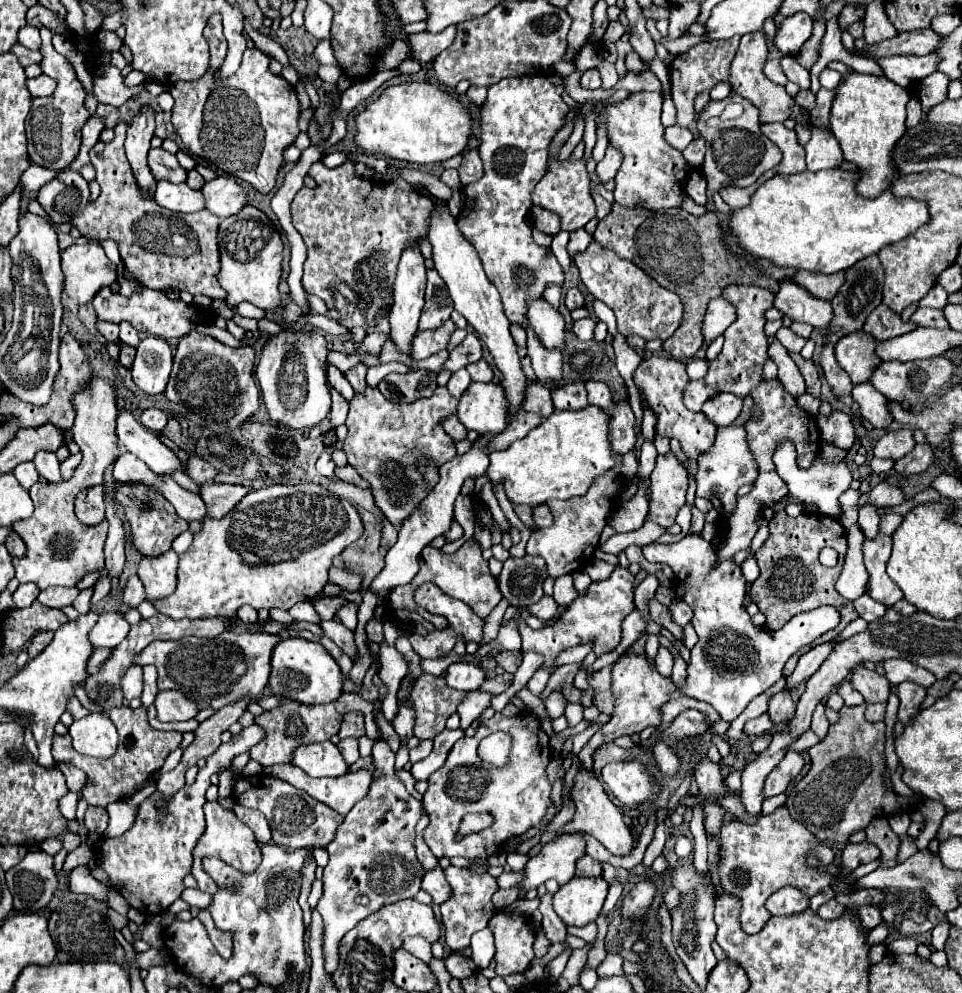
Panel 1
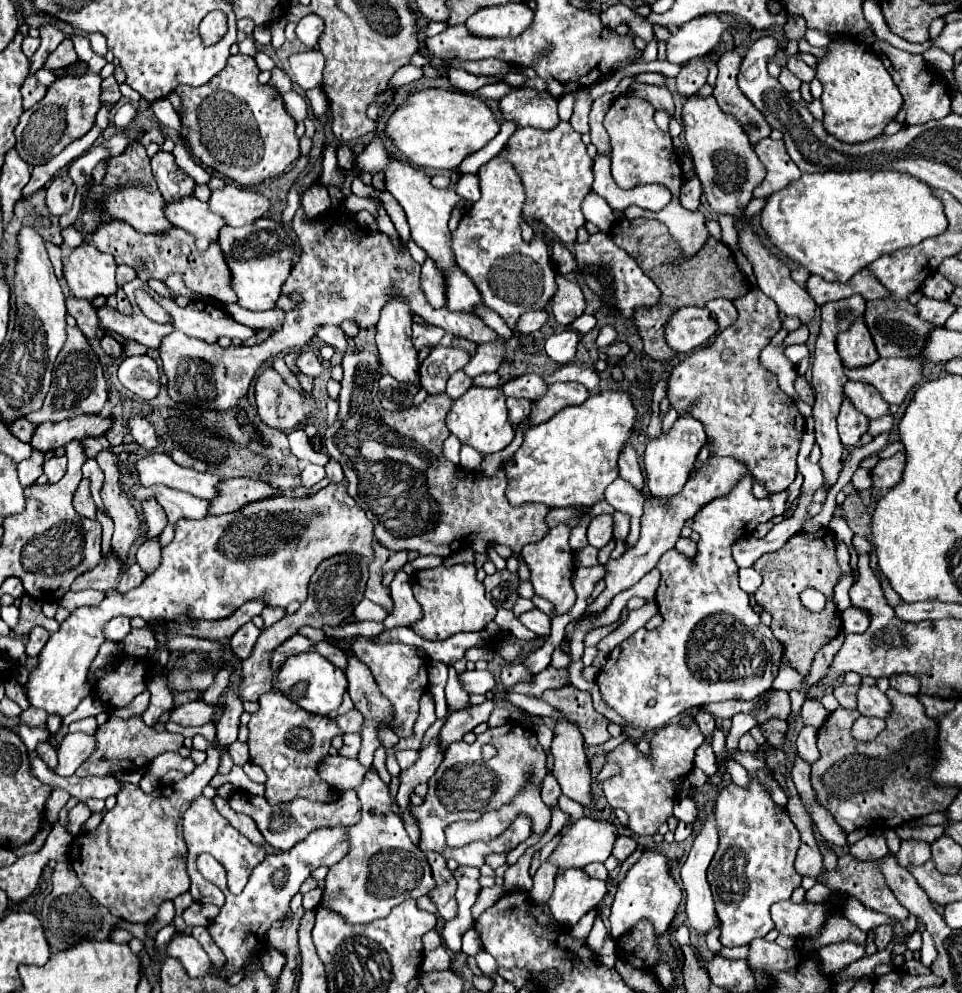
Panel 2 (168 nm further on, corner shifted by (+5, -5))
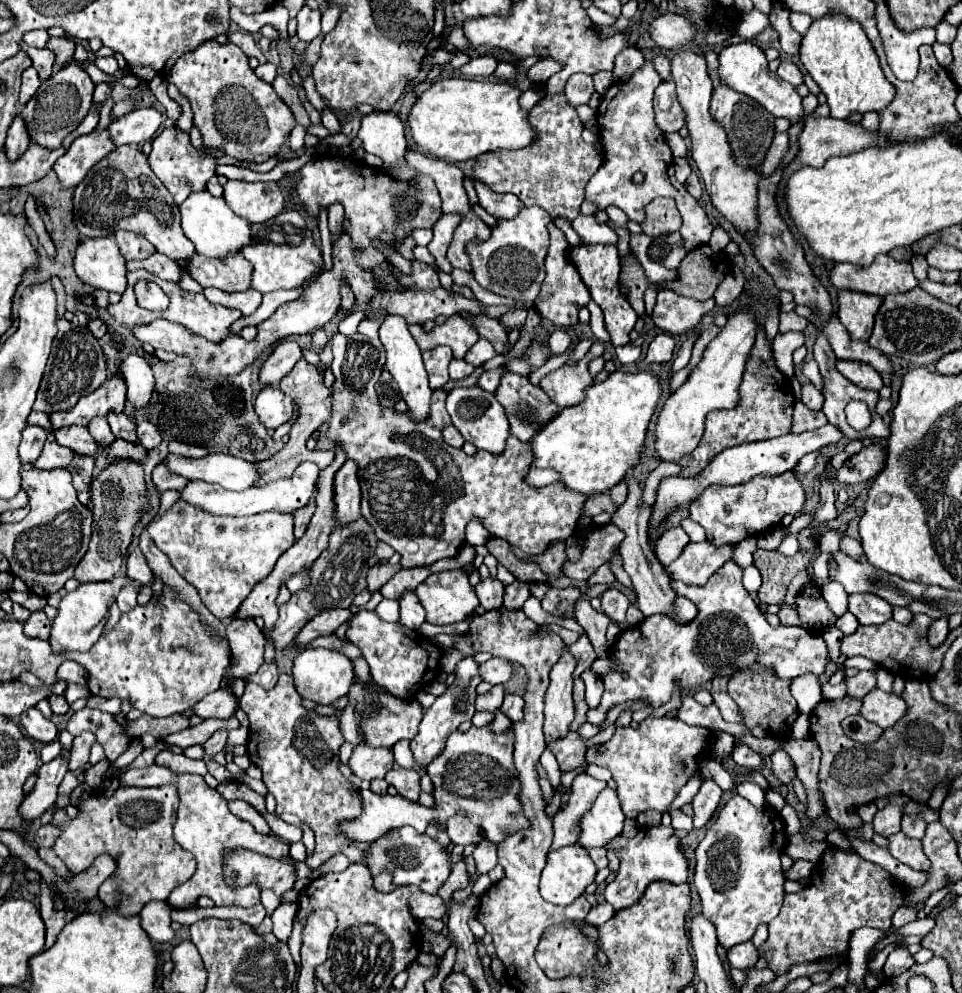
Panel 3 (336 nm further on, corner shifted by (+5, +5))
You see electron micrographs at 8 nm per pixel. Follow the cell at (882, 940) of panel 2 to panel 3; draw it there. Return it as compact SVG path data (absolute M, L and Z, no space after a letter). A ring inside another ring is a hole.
M828 846L812 870L810 884L800 892L784 896L780 914L768 924L768 938L760 946L760 956L766 958L766 954L772 950L772 956L768 958L768 968L776 976L786 974L790 970L790 966L794 966L794 964L818 962L818 960L832 958L832 956L846 958L848 948L850 948L848 940L856 928L870 926L870 928L878 928L878 930L888 930L892 924L892 914L902 906L918 910L916 904L912 904L908 900L906 888L900 888L888 870L884 870L882 866L878 866L874 862L860 858L858 854L854 854L850 850Z

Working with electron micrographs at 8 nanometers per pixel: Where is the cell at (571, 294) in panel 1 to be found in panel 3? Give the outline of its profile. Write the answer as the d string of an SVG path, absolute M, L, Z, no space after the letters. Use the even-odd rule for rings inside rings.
M550 222L550 246L548 246L548 254L544 258L546 278L544 278L544 282L540 286L540 294L538 294L536 302L534 302L534 308L540 312L542 318L554 322L556 326L576 326L578 324L578 310L592 300L588 288L584 286L584 282L582 282L576 266L568 258L566 250L568 250L568 242L564 238L564 232L558 230Z

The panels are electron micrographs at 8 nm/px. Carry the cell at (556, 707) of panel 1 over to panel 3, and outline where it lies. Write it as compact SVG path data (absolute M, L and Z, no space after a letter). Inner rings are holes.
M514 582L514 584L510 584L510 586L506 588L506 594L504 594L504 606L506 606L508 610L520 608L528 596L530 596L528 586L524 586L524 582Z

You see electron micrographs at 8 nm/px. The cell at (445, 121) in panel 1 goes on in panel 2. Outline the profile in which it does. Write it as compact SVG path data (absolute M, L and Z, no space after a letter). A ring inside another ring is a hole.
M428 88L410 94L406 102L390 114L384 134L396 144L412 166L452 170L468 154L486 146L498 134L498 130L500 124L486 102L482 102L478 96L458 90Z

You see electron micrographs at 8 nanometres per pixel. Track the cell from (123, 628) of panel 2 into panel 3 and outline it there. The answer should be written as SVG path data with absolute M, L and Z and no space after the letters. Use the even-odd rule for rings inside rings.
M132 580L122 586L122 590L120 590L118 598L116 598L116 602L118 602L118 606L120 606L122 612L128 612L128 610L132 610L136 606L138 592L140 592L140 586L136 586Z

